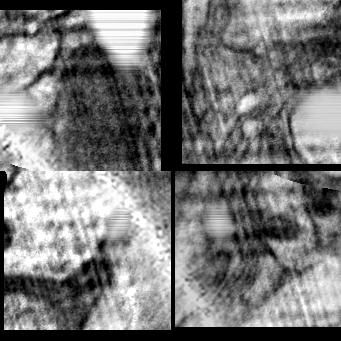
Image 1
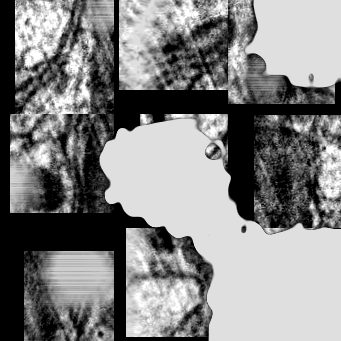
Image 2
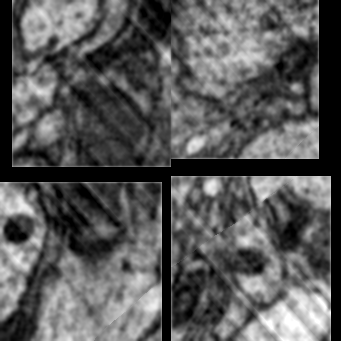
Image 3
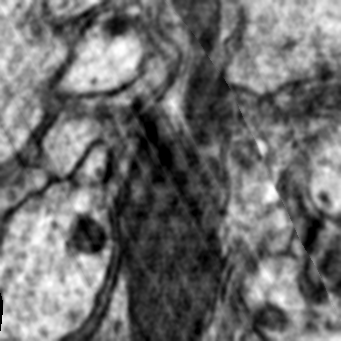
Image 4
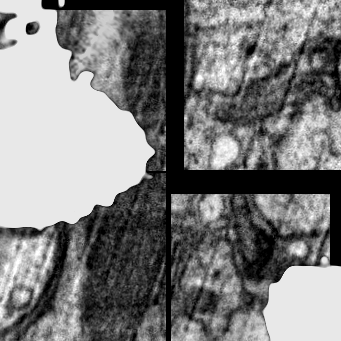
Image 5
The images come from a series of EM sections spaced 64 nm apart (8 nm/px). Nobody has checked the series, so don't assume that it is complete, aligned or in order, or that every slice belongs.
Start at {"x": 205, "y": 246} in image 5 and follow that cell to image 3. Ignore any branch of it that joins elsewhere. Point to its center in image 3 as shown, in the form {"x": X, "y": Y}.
{"x": 260, "y": 271}

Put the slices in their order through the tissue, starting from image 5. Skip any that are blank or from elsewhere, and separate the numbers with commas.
5, 2, 4, 1, 3

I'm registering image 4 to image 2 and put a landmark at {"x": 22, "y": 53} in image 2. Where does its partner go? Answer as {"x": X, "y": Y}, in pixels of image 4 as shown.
{"x": 58, "y": 309}

